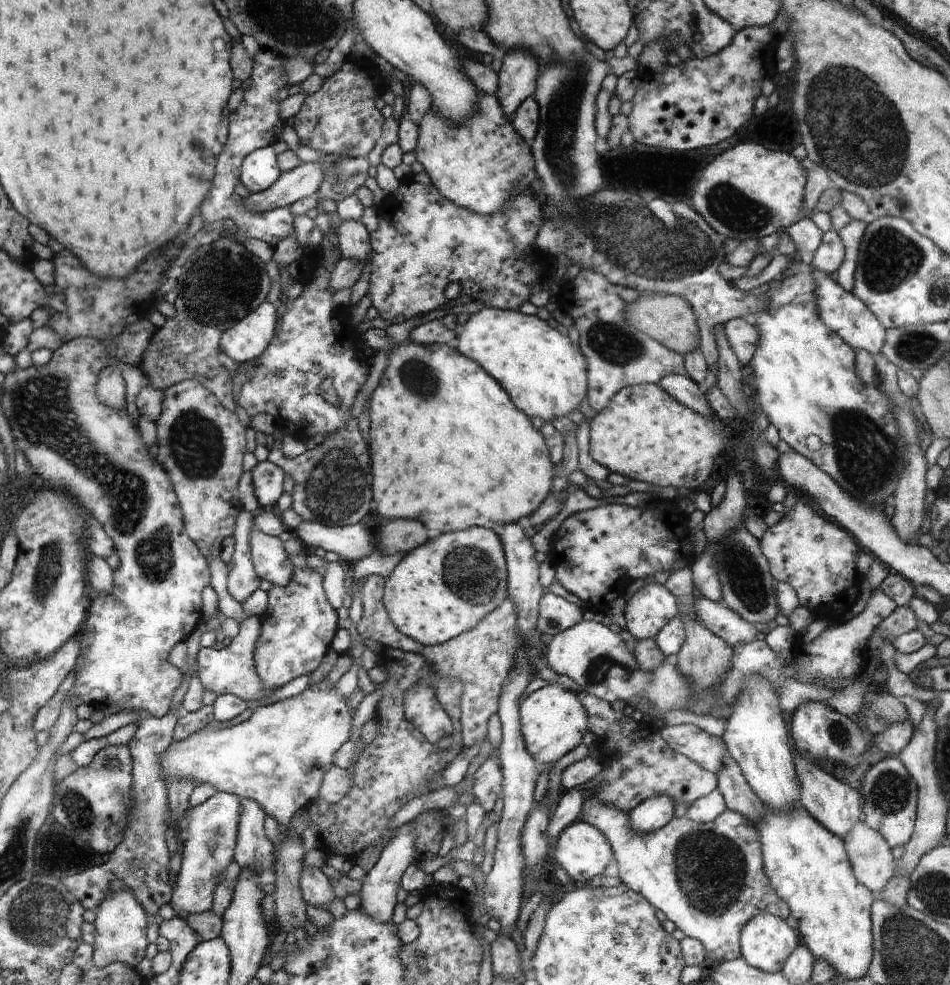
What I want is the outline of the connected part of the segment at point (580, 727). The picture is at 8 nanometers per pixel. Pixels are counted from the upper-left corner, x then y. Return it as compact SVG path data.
M557 683L532 692L519 704L519 722L526 751L531 758L540 764L554 765L565 754L581 744L588 733L588 716L576 693L564 690Z

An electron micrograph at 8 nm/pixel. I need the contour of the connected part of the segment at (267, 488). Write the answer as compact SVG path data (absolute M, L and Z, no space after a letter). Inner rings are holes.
M265 461L256 464L251 474L260 509L275 509L278 499L282 496L282 484L284 484L284 476L286 476L282 472L282 468Z

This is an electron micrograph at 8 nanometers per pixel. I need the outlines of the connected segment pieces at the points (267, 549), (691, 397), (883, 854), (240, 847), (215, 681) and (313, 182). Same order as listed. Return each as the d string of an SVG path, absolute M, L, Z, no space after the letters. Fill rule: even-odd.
M253 528L250 532L250 553L254 571L260 580L280 587L290 584L294 566L278 537Z
M676 374L670 376L668 380L663 377L659 386L682 406L686 406L702 416L714 416L706 394L699 392L698 386L689 377Z
M862 821L852 826L843 842L852 864L854 878L878 896L895 874L892 849L878 832L871 830Z
M242 798L240 828L237 845L233 851L234 862L242 868L251 867L260 876L265 869L271 869L275 846L268 840L264 830L265 813L258 802Z
M251 619L244 622L239 634L222 650L213 647L202 648L197 657L197 672L203 689L215 692L217 695L232 694L244 701L260 700L272 695L274 691L266 690L262 686L255 670L254 648L256 648L258 636L260 636L260 622Z
M318 162L301 163L289 172L281 172L281 178L268 190L250 194L246 206L257 212L289 208L294 202L317 194L324 180L324 170Z

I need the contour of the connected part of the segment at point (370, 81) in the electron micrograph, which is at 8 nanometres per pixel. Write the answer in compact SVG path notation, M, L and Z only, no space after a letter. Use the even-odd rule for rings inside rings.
M350 57L345 60L338 72L324 79L318 92L306 96L300 112L294 116L292 128L300 143L323 154L367 158L382 136L384 125L384 118L374 102L379 94L378 82L390 84L392 81L384 78L365 58Z

